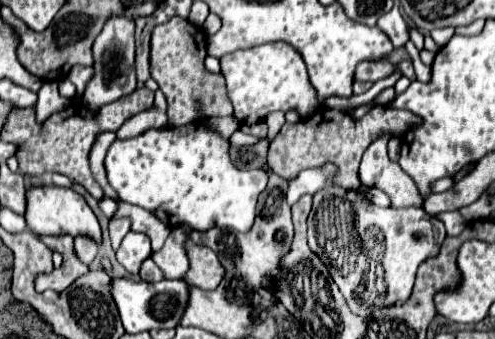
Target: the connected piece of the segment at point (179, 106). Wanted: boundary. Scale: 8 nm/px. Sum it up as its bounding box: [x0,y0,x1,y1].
[151,17,233,127]

